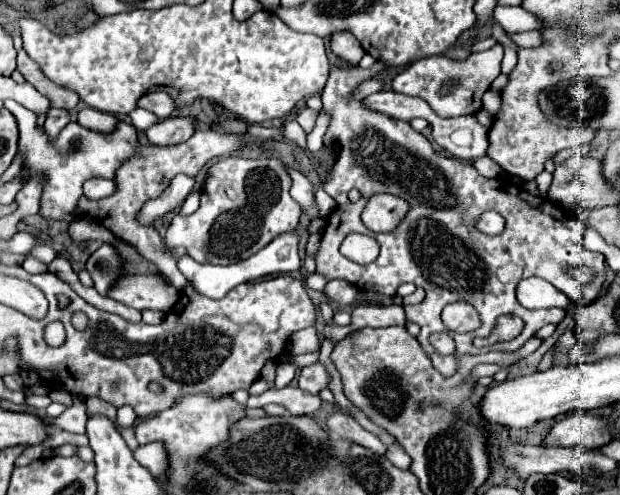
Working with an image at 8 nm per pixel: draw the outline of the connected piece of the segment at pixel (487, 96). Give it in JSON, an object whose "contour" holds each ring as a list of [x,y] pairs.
{"contour":[[[485,92],[483,94],[483,110],[487,110],[491,118],[495,118],[499,108],[501,108],[501,98],[497,94],[493,94],[493,92]]]}

